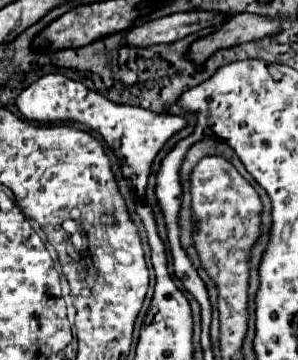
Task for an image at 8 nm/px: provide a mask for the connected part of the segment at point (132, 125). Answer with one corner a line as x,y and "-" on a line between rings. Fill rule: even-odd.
44,75
38,81
34,81
30,87
26,87
18,99
16,99
18,111
28,119
36,123
52,123
52,121
64,121
64,123
80,123
90,127
92,131
98,131
106,145
114,145
114,153
124,159
124,179
136,181
134,191
138,199
144,193
150,165
156,157
156,153
162,149
162,145
176,133
180,131
186,121
182,117
174,115
154,115
148,109
142,107
128,107
128,105
116,105
96,91
90,91
78,81
72,81
64,75

